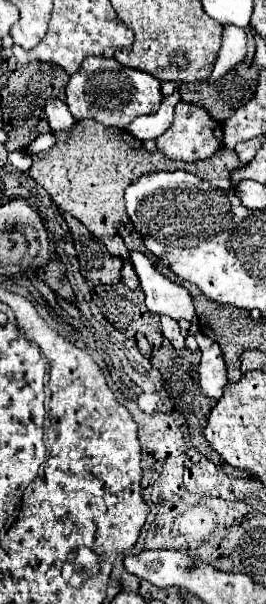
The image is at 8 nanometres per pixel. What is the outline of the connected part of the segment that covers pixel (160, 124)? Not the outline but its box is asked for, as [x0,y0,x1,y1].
[126,90,180,140]

